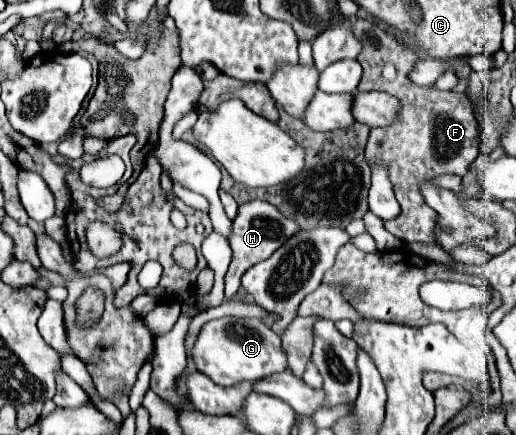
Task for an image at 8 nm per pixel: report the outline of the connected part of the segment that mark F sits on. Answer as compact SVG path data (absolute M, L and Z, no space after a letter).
M350 18L352 32L364 44L364 50L358 62L364 68L358 90L378 90L392 94L400 100L400 118L382 128L370 128L366 160L372 164L374 160L384 162L390 168L390 180L394 186L394 194L402 212L394 220L386 220L384 228L394 234L398 240L412 244L438 244L436 242L436 212L424 210L424 200L420 200L418 184L422 180L442 176L442 174L458 174L464 176L470 164L480 154L480 126L474 116L472 102L466 94L440 92L432 86L420 88L408 80L408 72L416 64L418 56L410 48L406 48L400 40L392 38L378 24L362 18Z

